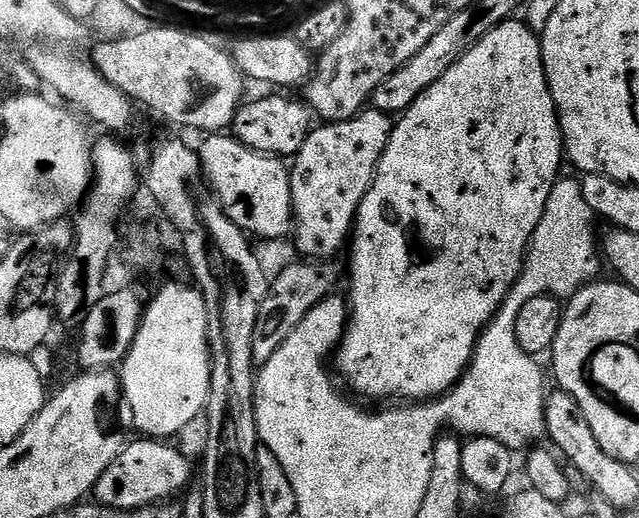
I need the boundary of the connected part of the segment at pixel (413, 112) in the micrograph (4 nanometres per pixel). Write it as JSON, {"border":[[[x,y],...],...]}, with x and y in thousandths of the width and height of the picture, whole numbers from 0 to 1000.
{"border":[[[803,33],[789,44],[782,44],[773,56],[767,56],[767,64],[761,64],[761,71],[754,71],[754,79],[748,79],[748,87],[742,87],[728,106],[692,149],[685,151],[670,172],[659,180],[657,185],[643,201],[629,220],[618,232],[613,263],[604,280],[604,288],[595,305],[595,317],[588,328],[588,340],[582,351],[582,361],[573,373],[573,380],[567,388],[567,396],[557,413],[557,429],[554,432],[554,452],[548,461],[548,485],[551,477],[551,585],[548,577],[548,614],[541,625],[541,637],[537,649],[537,660],[529,672],[529,689],[532,685],[532,708],[538,714],[538,724],[545,732],[551,732],[551,739],[570,763],[577,763],[582,770],[613,770],[607,774],[674,774],[712,747],[714,737],[725,728],[732,712],[734,701],[739,699],[739,683],[745,678],[745,662],[751,654],[751,645],[757,633],[764,629],[764,622],[772,616],[776,602],[789,587],[789,575],[798,566],[798,558],[808,548],[808,537],[814,533],[814,521],[820,515],[820,496],[826,488],[826,473],[833,465],[836,442],[842,442],[842,427],[848,427],[848,411],[854,403],[854,388],[861,382],[861,365],[867,365],[870,347],[878,344],[876,307],[884,305],[883,266],[876,255],[876,228],[870,216],[867,203],[867,187],[858,170],[854,156],[854,141],[851,139],[851,112],[848,110],[848,95],[845,93],[845,68],[828,56],[825,42],[815,41],[812,35]]]}

